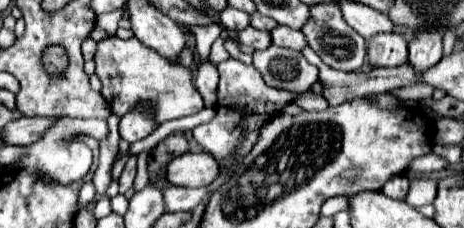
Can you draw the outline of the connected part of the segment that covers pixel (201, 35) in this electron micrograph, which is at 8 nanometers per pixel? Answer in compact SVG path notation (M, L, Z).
M217 23L207 27L189 27L188 25L182 25L187 28L195 37L196 50L200 55L200 59L197 66L201 65L205 61L208 61L208 56L210 54L211 45L219 37L219 31L222 30L221 26Z

